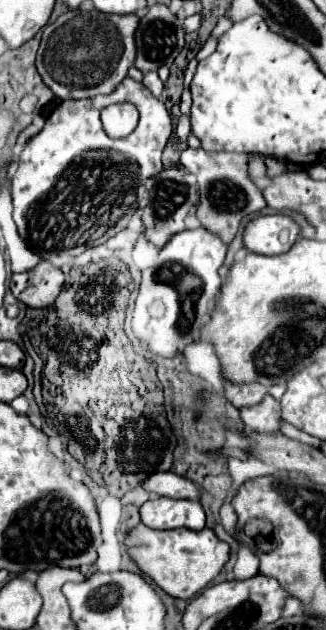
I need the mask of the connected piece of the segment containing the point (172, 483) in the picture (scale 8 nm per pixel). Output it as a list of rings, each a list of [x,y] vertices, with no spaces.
[[[154,472],[142,482],[142,488],[156,496],[168,496],[168,498],[190,498],[198,500],[200,486],[174,474],[174,472]]]

